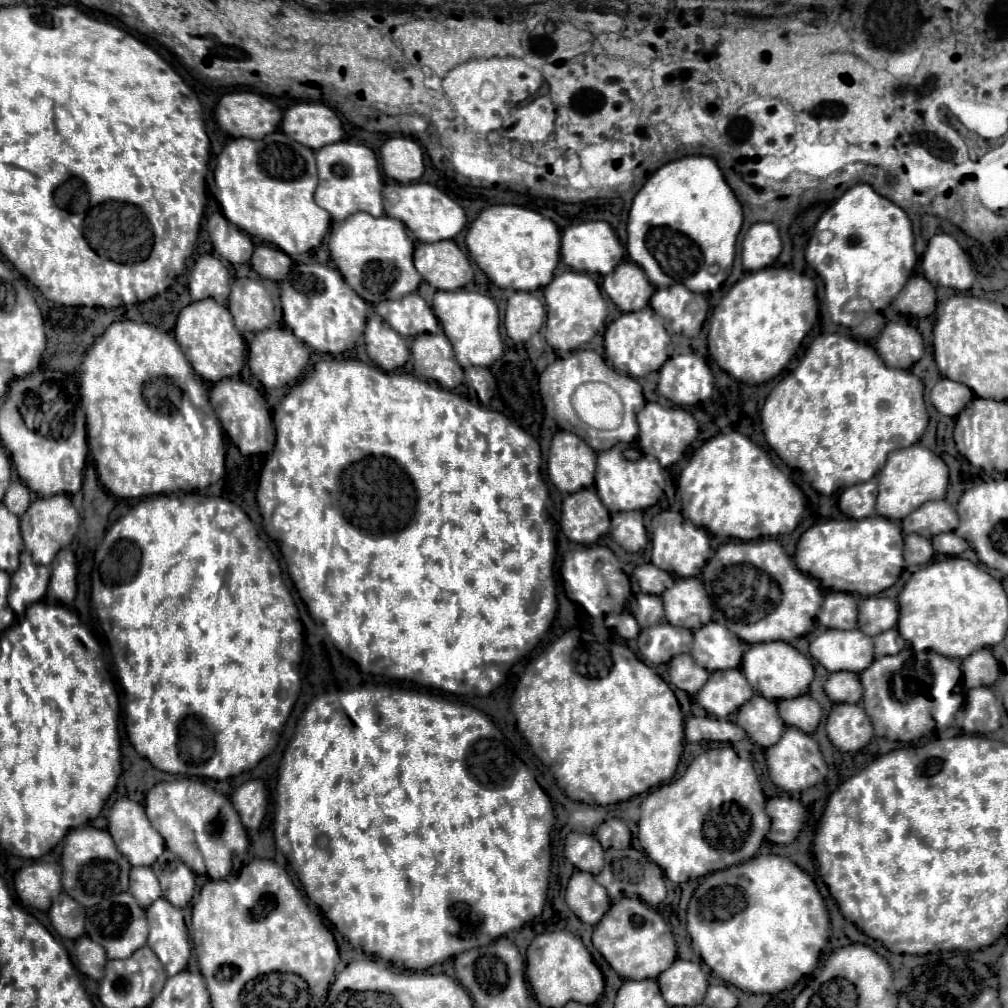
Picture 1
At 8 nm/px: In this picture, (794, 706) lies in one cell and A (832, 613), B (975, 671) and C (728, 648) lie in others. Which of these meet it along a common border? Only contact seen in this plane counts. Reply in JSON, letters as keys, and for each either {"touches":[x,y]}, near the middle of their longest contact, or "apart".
{"A":"apart","B":"apart","C":"apart"}

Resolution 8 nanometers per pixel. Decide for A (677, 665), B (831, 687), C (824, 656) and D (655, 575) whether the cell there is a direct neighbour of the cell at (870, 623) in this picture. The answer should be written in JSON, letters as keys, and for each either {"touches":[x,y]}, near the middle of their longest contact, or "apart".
{"A":"apart","B":"apart","C":{"touches":[864,632]},"D":"apart"}

